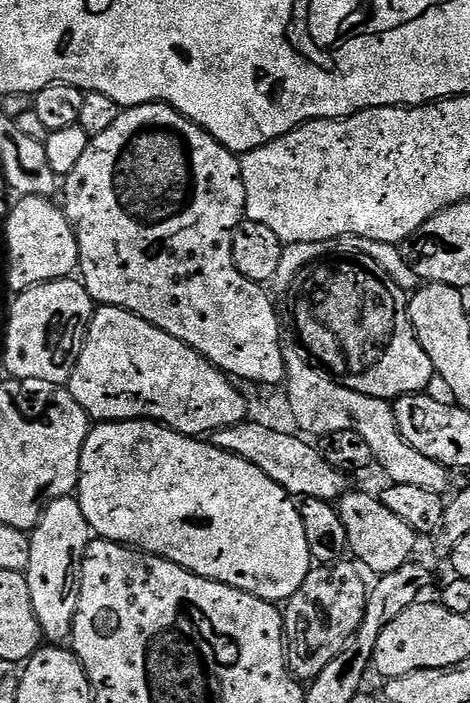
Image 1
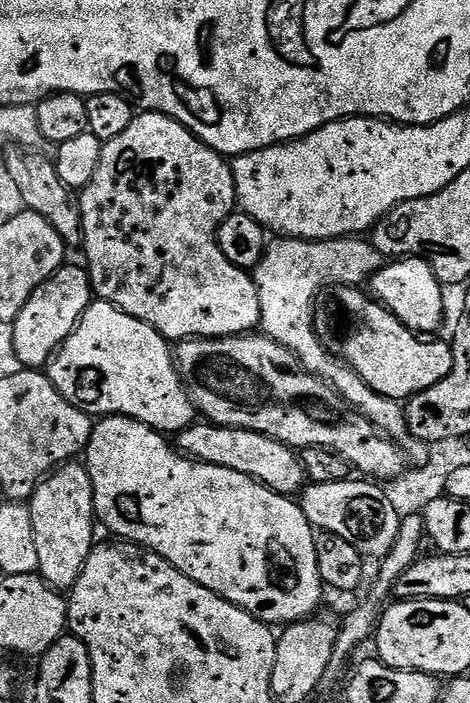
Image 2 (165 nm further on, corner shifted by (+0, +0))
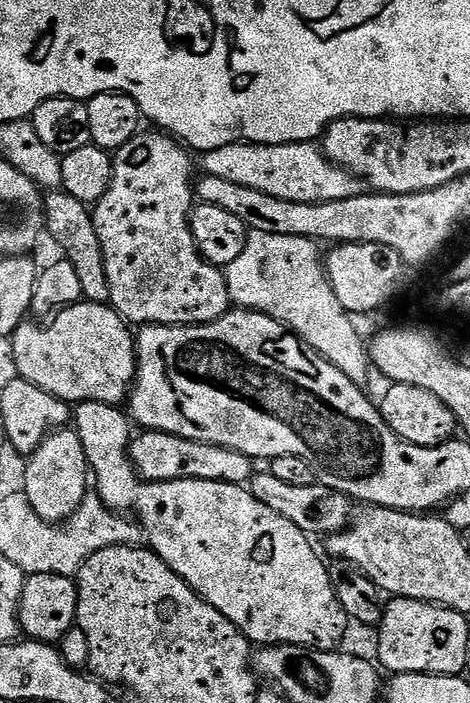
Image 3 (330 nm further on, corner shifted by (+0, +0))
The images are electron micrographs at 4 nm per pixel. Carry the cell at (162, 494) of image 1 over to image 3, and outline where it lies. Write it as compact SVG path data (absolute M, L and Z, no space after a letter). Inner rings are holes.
M85 400L83 404L75 405L74 430L78 434L78 438L82 438L82 450L86 450L88 466L91 475L94 477L94 492L95 495L102 498L104 507L121 514L134 514L142 529L142 536L147 547L160 556L162 562L166 562L166 566L170 566L170 570L174 570L174 574L181 576L205 602L210 606L214 606L214 610L221 612L253 645L297 644L299 648L314 648L317 652L330 652L339 649L343 645L340 643L343 642L344 635L348 632L350 621L348 615L342 610L342 606L336 601L336 595L332 589L332 574L329 565L327 563L323 564L320 561L319 554L312 549L311 542L313 543L313 541L310 539L309 533L302 531L298 526L294 526L294 522L289 522L287 518L282 518L282 514L270 510L270 506L258 502L258 498L254 498L251 490L238 484L206 482L205 480L171 480L170 482L143 480L136 473L130 455L134 439L132 428L134 429L133 421L123 407L114 404L103 404L102 402L90 402L89 400Z

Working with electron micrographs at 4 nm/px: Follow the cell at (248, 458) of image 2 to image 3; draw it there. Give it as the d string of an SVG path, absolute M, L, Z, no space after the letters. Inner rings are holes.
M141 431L133 439L130 449L132 464L143 480L170 482L171 480L205 480L247 485L254 475L254 461L251 456L226 446L214 446L206 442L194 442L165 432Z

